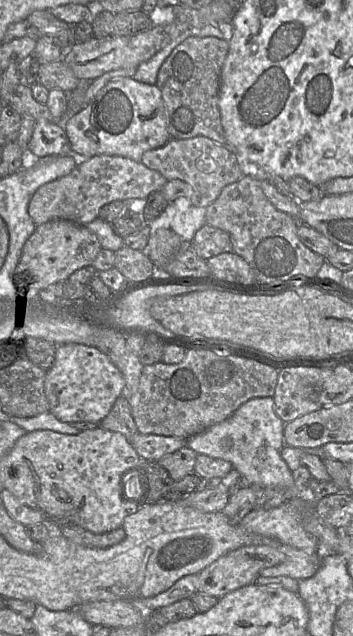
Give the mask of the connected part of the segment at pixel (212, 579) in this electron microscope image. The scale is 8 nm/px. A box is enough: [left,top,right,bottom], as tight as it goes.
[197,545,285,599]

